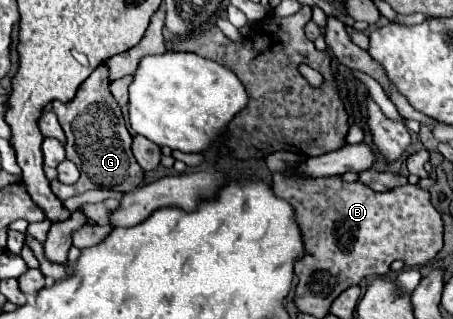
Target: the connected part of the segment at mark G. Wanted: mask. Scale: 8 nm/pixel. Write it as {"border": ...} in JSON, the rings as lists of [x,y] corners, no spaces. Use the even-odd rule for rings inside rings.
{"border":[[[104,64],[98,66],[82,82],[72,102],[68,104],[54,102],[52,110],[56,112],[60,126],[66,132],[66,158],[72,160],[80,170],[80,178],[72,186],[62,184],[60,180],[50,180],[50,188],[60,200],[82,194],[86,190],[100,190],[100,188],[108,188],[114,192],[132,192],[142,184],[144,170],[140,168],[140,164],[136,162],[130,150],[132,136],[126,130],[120,106],[110,94],[110,82],[106,78]],[[86,170],[88,170],[88,176],[86,176]]]}

